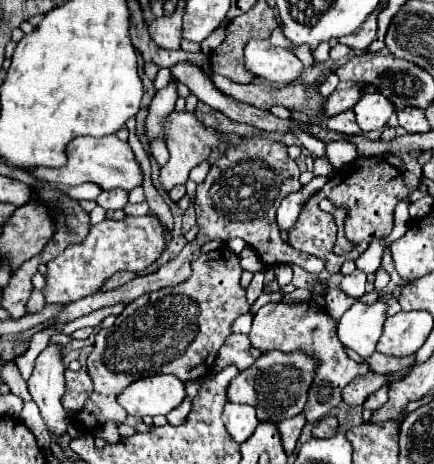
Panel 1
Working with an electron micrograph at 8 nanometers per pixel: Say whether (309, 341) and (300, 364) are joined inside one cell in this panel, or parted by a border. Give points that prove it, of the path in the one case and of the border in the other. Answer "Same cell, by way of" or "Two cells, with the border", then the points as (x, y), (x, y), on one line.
Two cells, with the border (262, 353), (273, 350), (291, 353), (298, 350), (315, 359), (317, 370), (315, 370), (313, 383), (310, 385), (309, 394), (307, 394), (303, 413)

